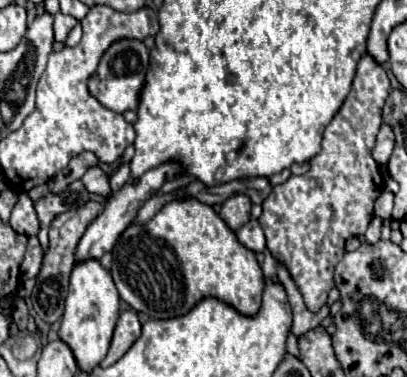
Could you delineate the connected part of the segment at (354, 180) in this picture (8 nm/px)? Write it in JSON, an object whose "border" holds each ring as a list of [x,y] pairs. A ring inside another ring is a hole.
{"border":[[[364,54],[346,102],[324,132],[322,152],[308,160],[310,168],[306,174],[290,176],[284,184],[274,186],[262,204],[264,212],[258,222],[264,228],[266,246],[276,260],[288,266],[312,312],[326,304],[328,290],[334,288],[332,274],[344,256],[344,242],[350,236],[362,236],[374,216],[374,200],[382,192],[382,176],[372,150],[388,90],[390,80],[384,68]]]}

